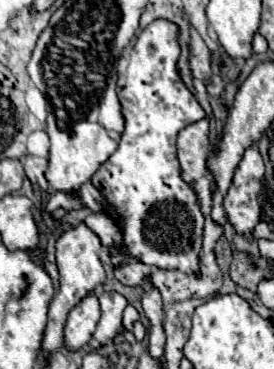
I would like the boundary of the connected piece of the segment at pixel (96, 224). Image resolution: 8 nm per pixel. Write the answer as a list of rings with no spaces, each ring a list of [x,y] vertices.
[[[92,212],[86,219],[86,225],[98,235],[102,245],[110,247],[122,241],[122,233],[118,225],[104,213]]]

